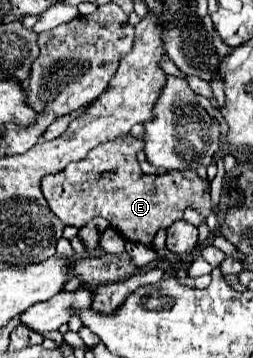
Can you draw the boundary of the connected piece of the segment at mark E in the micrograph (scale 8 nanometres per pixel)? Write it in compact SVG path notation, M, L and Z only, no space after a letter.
M127 134L119 140L99 144L87 154L85 160L71 162L63 172L47 176L41 188L53 214L63 224L71 224L75 228L81 228L95 216L103 216L127 240L151 246L157 230L175 224L175 220L181 220L187 206L195 208L205 218L211 212L219 212L217 208L213 210L209 180L199 178L195 170L163 176L143 174L137 162L139 150L143 150L143 140Z

